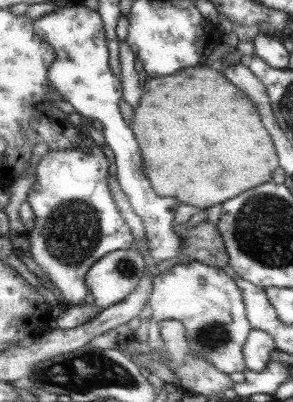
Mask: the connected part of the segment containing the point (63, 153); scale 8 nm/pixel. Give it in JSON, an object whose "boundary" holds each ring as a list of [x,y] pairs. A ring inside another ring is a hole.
{"boundary":[[[90,144],[87,149],[67,148],[47,150],[34,167],[34,184],[31,185],[26,201],[33,212],[33,228],[26,232],[33,261],[48,275],[49,287],[62,306],[79,303],[88,293],[83,278],[88,267],[103,255],[124,250],[134,242],[128,225],[120,218],[115,203],[107,188],[107,166],[103,147]]]}

